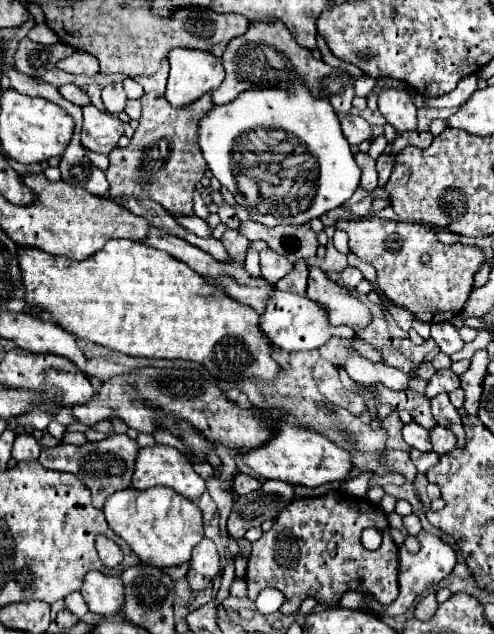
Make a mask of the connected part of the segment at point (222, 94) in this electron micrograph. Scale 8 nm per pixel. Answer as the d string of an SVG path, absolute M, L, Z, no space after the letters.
M277 20L271 22L271 24L267 24L267 22L251 22L247 34L235 38L235 40L229 44L227 52L221 56L221 62L223 62L223 68L225 68L225 80L221 82L219 88L215 88L215 90L211 92L215 104L227 104L227 102L235 100L237 94L241 94L241 92L245 92L245 90L251 90L251 88L285 86L285 84L287 84L289 80L293 80L293 78L303 78L303 80L307 80L307 86L311 88L311 92L313 92L315 96L327 98L327 100L331 102L331 106L333 106L335 112L349 112L349 110L351 110L351 100L353 100L353 96L355 96L355 78L353 78L351 74L343 72L341 68L331 68L331 66L327 66L323 60L313 58L311 50L299 46L299 44L295 42L295 38L291 36L291 32L289 32L283 24L279 24Z

